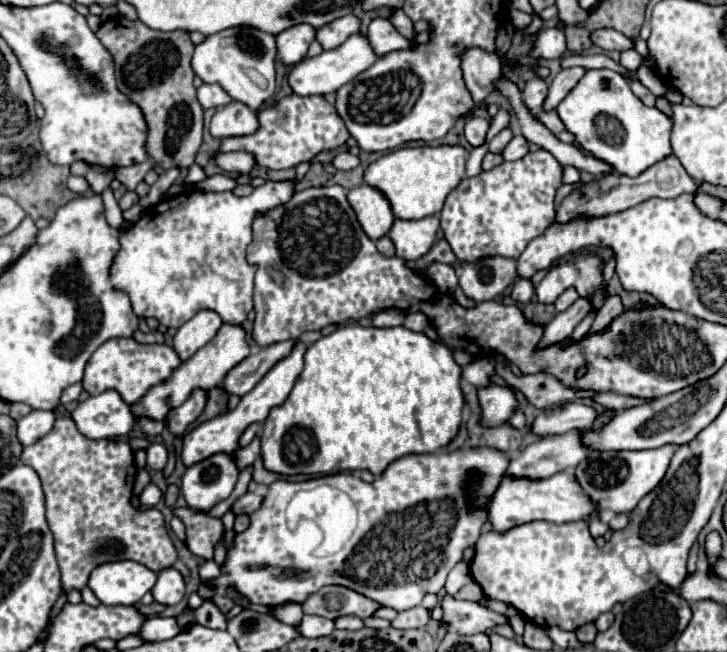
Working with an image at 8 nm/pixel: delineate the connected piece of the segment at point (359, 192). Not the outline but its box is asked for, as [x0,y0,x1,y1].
[347,183,395,241]

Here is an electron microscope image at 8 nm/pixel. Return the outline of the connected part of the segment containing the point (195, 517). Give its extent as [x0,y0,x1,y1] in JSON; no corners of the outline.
[173,507,223,559]

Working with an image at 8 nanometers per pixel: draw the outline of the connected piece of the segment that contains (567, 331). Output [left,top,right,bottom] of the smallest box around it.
[541,297,591,347]

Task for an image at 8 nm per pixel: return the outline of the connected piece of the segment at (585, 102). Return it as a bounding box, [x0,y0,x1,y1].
[557,69,673,177]

